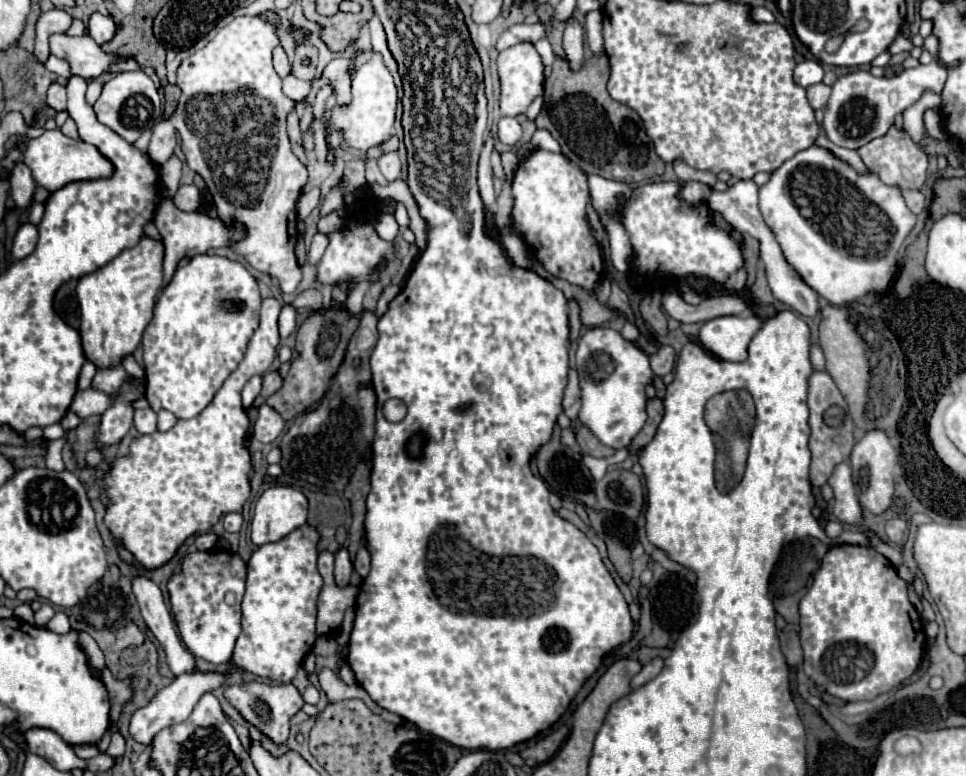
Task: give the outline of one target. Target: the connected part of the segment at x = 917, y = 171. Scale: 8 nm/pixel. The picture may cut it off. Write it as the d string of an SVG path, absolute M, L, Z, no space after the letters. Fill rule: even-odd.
M890 128L890 132L878 140L872 140L870 144L866 144L866 148L860 148L858 154L862 156L864 164L884 182L890 186L898 186L902 190L906 188L914 188L920 190L922 184L926 182L926 172L928 172L928 156L912 142L912 138L908 136L906 130L896 130Z

